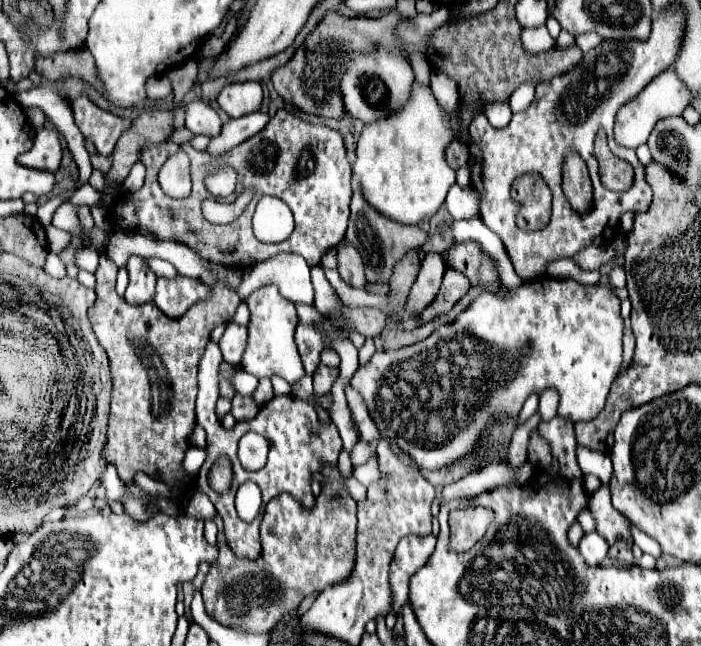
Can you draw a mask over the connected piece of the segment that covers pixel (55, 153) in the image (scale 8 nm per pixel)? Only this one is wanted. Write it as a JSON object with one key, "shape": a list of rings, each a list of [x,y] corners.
{"shape":[[[40,128],[32,150],[18,156],[18,162],[28,168],[42,168],[56,172],[62,160],[62,140],[56,128]]]}

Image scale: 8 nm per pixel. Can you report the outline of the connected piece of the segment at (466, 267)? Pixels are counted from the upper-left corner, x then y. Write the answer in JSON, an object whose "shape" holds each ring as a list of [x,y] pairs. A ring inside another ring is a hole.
{"shape":[[[454,242],[446,254],[448,268],[470,278],[472,286],[502,286],[496,262],[480,248],[478,242]]]}

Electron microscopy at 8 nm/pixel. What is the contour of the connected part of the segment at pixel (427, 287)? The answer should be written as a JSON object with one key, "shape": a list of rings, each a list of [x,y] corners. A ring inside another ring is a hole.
{"shape":[[[426,252],[422,260],[422,270],[408,298],[410,312],[420,312],[420,308],[426,308],[426,304],[430,304],[436,298],[444,272],[446,272],[444,256],[440,252]]]}

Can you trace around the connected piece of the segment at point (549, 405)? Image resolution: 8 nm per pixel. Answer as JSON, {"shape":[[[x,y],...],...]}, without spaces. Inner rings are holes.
{"shape":[[[544,390],[540,394],[540,404],[538,404],[540,418],[544,422],[552,420],[556,416],[556,408],[558,408],[558,394],[556,394],[556,390]]]}

